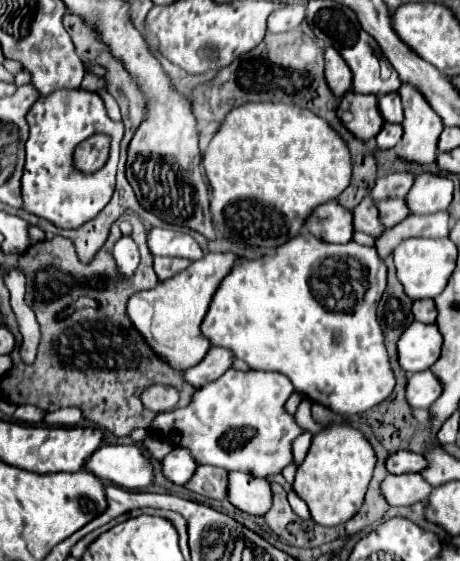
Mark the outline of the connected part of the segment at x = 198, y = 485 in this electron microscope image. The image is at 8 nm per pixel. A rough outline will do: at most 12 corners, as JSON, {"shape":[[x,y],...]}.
{"shape":[[199,466],[185,488],[207,498],[227,498],[223,468]]}

